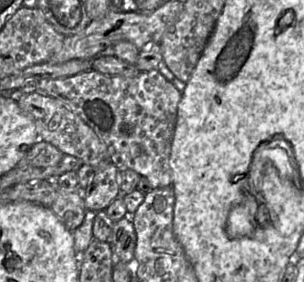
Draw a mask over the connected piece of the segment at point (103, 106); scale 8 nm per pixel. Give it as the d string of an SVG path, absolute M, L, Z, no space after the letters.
M91 69L66 78L41 79L36 91L59 99L80 116L106 144L109 159L118 170L136 171L149 181L153 190L172 185L169 160L182 93L159 71L151 70L141 72L136 77L122 77L102 74Z

